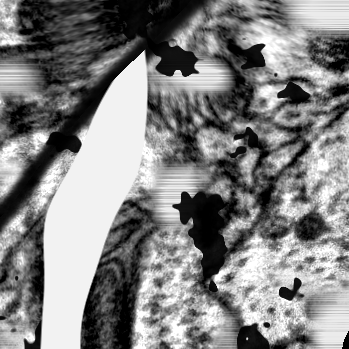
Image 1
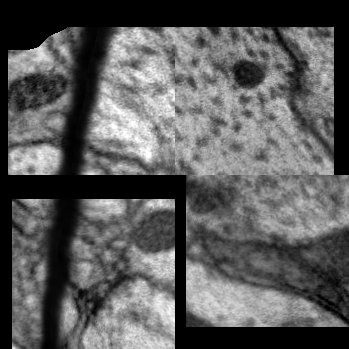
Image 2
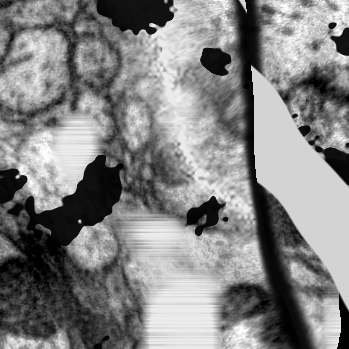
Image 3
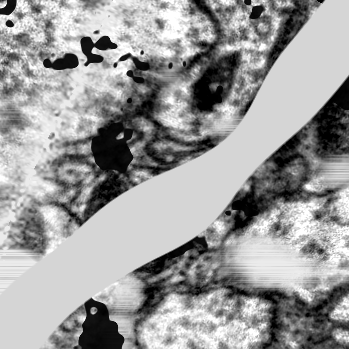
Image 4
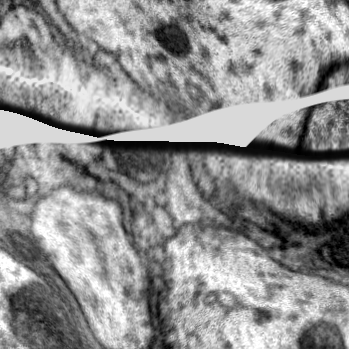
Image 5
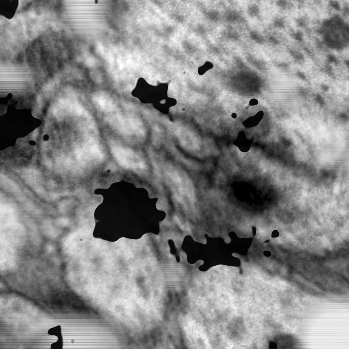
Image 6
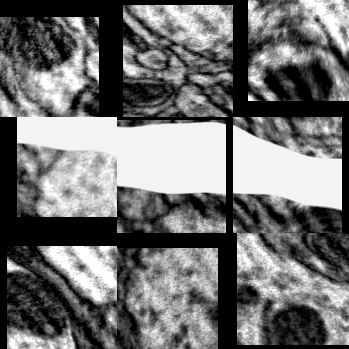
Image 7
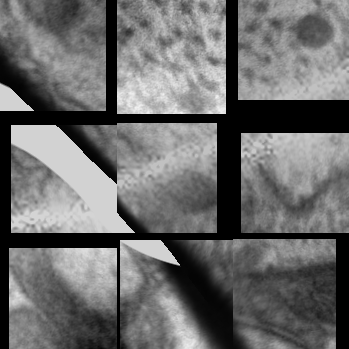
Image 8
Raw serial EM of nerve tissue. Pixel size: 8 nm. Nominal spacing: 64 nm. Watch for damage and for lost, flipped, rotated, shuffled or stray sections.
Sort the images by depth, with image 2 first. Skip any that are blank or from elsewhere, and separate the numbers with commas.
2, 3, 8, 6, 1, 7, 5, 4

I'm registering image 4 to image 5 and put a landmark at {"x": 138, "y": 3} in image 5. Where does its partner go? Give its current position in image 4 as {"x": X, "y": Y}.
{"x": 35, "y": 116}

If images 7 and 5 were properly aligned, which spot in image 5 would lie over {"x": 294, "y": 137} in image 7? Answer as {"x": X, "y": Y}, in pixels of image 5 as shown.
{"x": 290, "y": 188}

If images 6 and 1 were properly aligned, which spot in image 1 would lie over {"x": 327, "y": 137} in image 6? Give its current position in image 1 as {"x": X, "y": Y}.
{"x": 234, "y": 279}

